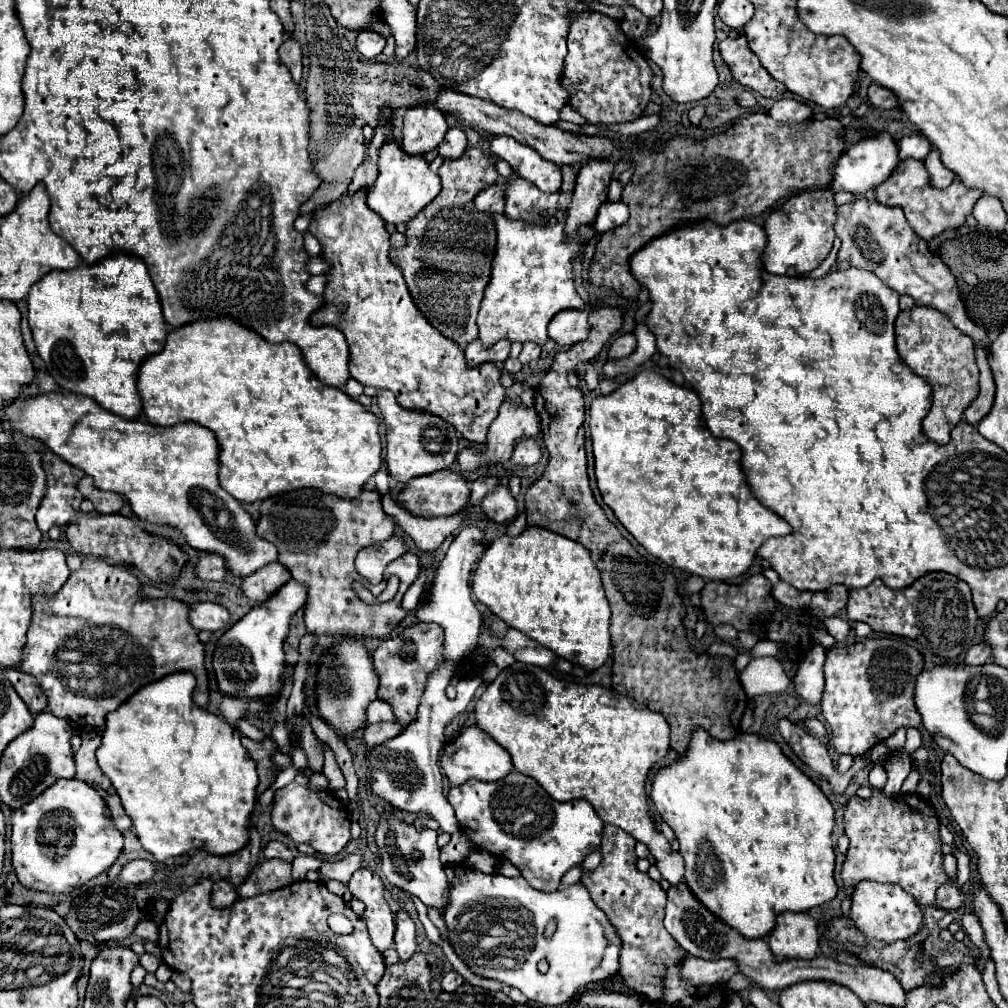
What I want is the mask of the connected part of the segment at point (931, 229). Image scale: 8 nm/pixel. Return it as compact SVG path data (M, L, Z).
M905 160L905 162L899 162L899 166L895 168L895 172L889 176L889 180L885 180L881 186L875 188L875 194L877 194L879 202L889 202L889 206L903 208L909 226L923 240L931 240L933 236L941 234L947 228L959 228L959 226L963 226L965 218L973 210L973 204L983 194L981 190L965 188L959 178L955 178L953 184L947 186L947 188L943 188L943 190L929 186L927 178L929 178L927 170L921 166L919 160Z

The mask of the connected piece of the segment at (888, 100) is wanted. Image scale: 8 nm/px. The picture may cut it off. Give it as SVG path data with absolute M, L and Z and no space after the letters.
M871 84L869 90L867 90L867 96L869 96L869 102L879 108L879 110L889 110L889 108L895 108L899 106L897 104L897 98L893 98L893 92L889 92L887 88L881 88L877 84Z

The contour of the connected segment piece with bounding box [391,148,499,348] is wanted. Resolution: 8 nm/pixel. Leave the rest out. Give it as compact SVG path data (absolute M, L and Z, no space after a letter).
M467 148L461 158L445 160L439 168L441 194L407 222L407 244L391 250L391 262L403 272L421 314L443 336L457 342L459 348L465 348L477 338L475 320L495 254L493 218L473 206L477 192L495 184L499 178L495 162L497 158L481 148Z

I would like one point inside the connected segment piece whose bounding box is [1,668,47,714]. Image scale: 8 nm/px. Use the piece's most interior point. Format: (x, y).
(27, 687)

